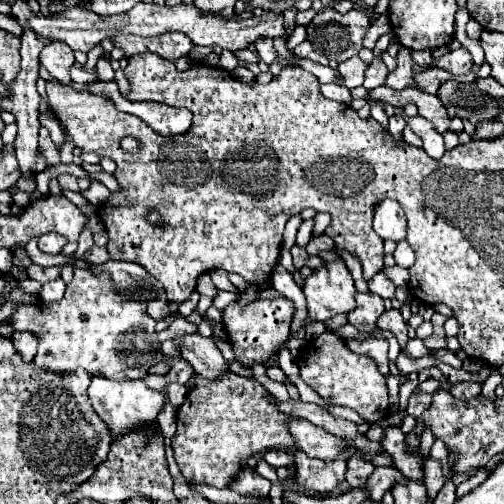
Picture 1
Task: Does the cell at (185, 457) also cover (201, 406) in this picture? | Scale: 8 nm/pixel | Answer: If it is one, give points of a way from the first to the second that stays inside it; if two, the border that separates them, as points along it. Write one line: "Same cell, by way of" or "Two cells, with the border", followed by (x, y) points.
Same cell, by way of (188, 459), (199, 446)

